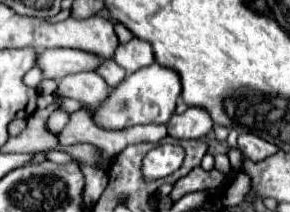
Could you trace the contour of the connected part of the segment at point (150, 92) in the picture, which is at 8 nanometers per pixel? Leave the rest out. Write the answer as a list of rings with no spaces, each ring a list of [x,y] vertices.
[[[158,64],[140,68],[110,90],[108,98],[92,112],[92,120],[102,130],[122,130],[136,124],[166,124],[174,114],[180,90],[180,78],[170,68]]]

